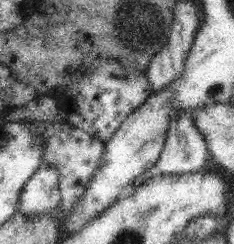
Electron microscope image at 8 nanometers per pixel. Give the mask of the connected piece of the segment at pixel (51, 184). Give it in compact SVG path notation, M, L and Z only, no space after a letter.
M42 164L24 185L17 212L25 216L46 216L61 207L58 173L53 166Z

